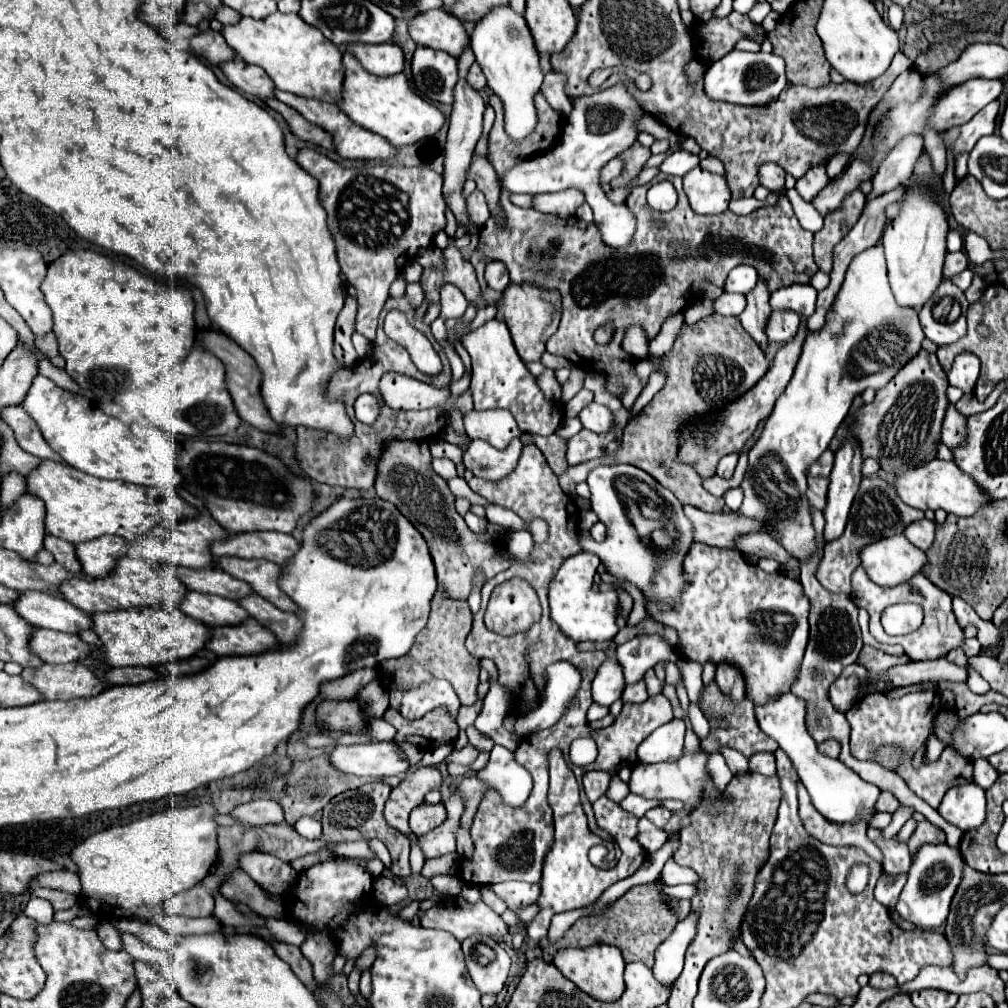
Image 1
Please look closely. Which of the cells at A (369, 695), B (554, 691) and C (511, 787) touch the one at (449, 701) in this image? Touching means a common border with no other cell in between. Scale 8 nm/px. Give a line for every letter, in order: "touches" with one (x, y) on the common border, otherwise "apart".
A: touches (388, 698)
B: apart
C: apart

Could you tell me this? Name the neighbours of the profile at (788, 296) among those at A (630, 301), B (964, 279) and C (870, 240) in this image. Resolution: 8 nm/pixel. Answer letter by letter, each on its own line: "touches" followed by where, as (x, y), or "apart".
A: touches (790, 285)
B: apart
C: touches (815, 304)

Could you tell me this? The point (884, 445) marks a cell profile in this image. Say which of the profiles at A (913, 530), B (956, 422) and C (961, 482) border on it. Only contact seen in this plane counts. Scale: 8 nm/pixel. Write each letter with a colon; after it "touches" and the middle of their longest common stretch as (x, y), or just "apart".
A: apart
B: touches (942, 421)
C: touches (913, 466)

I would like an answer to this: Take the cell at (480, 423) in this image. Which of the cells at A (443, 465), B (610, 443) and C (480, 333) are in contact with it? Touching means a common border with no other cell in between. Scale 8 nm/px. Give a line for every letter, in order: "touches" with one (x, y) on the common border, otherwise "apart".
A: apart
B: apart
C: touches (503, 409)

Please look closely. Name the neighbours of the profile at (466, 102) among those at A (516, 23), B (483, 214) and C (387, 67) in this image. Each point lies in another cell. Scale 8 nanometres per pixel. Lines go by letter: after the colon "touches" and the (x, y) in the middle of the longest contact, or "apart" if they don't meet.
A: touches (473, 51)
B: touches (468, 217)
C: apart

